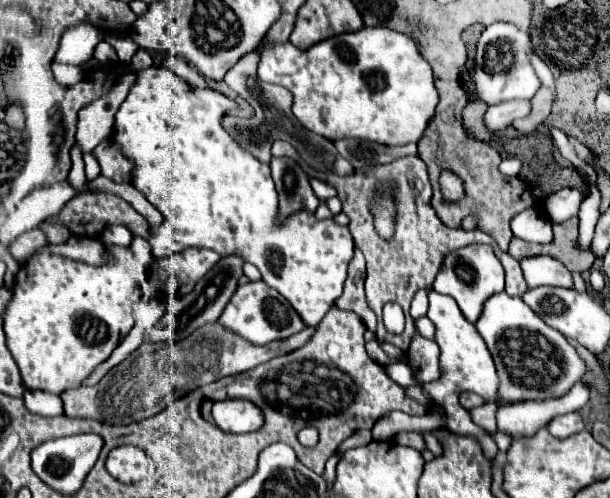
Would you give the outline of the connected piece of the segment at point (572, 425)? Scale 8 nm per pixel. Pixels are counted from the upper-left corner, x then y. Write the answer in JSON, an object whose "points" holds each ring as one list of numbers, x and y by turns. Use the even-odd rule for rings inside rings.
{"points":[[566,413,566,415,560,415,560,417,554,417,548,427,546,427,554,437,558,439,566,439,574,433,580,433,584,429,584,421,578,413]]}

